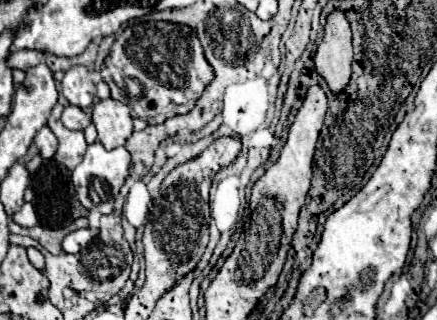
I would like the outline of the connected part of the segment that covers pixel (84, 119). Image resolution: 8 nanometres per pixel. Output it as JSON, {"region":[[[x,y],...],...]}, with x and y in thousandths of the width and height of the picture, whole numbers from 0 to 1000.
{"region":[[[153,331],[144,344],[144,363],[140,363],[140,381],[149,388],[149,400],[158,406],[195,406],[204,388],[208,388],[208,369],[176,331]]]}

